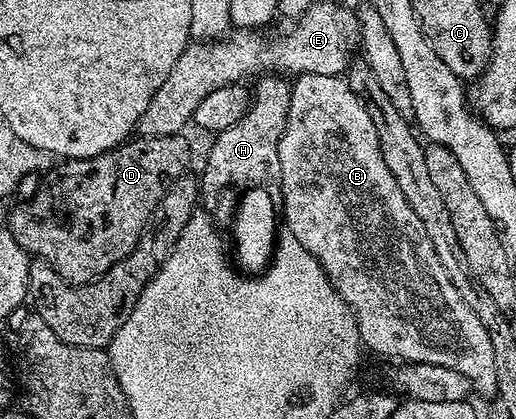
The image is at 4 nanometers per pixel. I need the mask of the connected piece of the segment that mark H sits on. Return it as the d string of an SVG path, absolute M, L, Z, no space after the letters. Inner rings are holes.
M262 75L253 82L250 109L232 127L213 138L199 182L199 204L217 224L229 224L240 194L257 183L281 180L279 147L288 123L291 82L282 75Z

